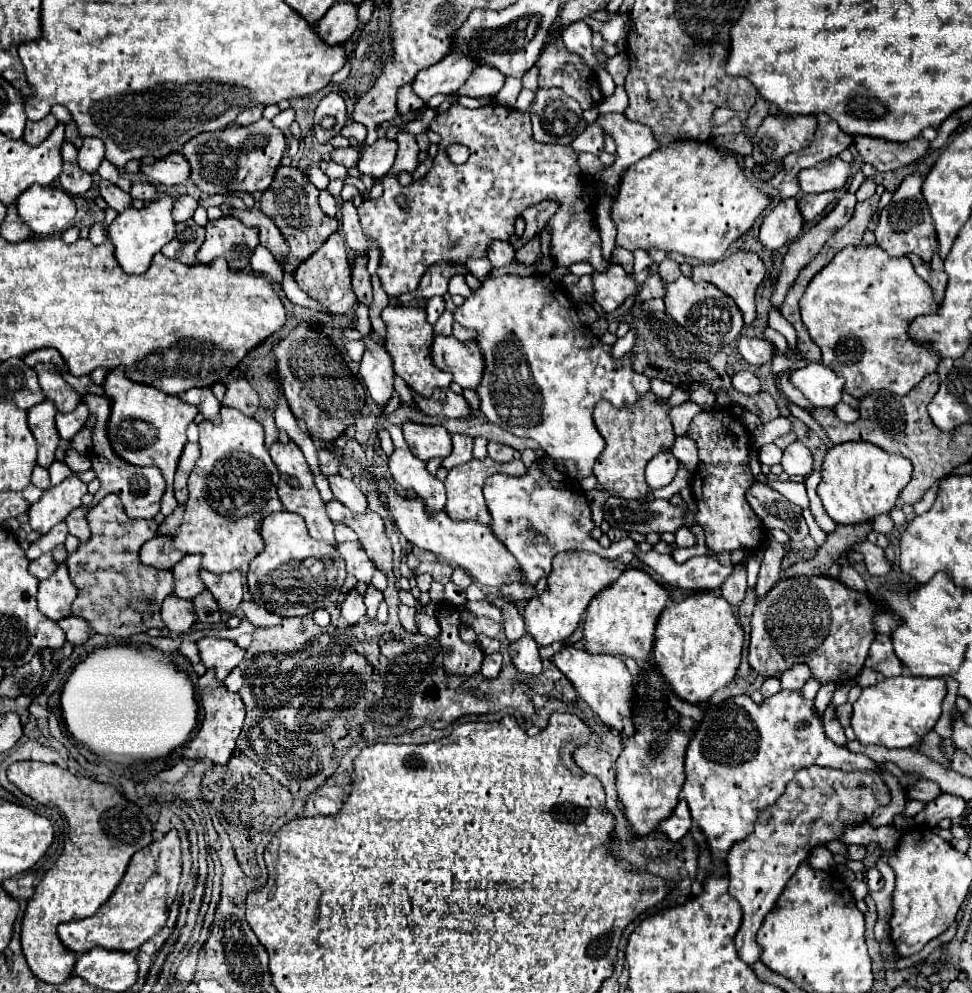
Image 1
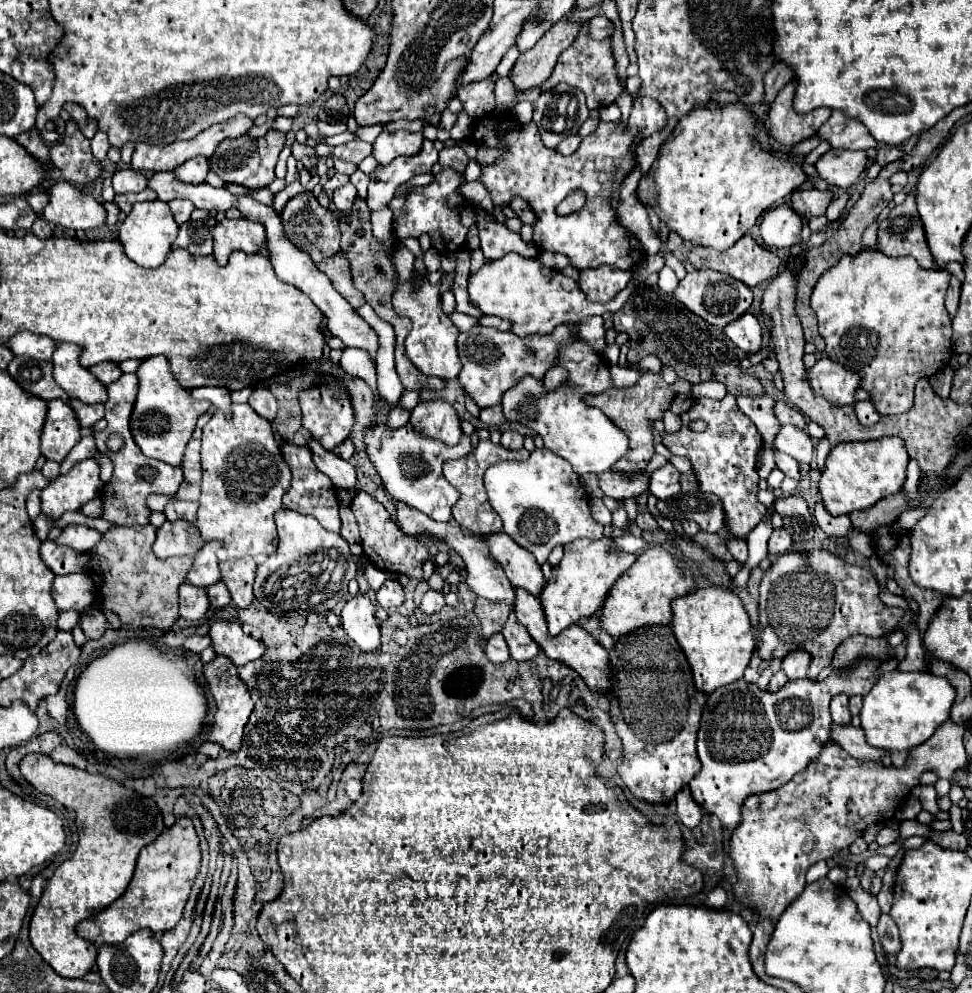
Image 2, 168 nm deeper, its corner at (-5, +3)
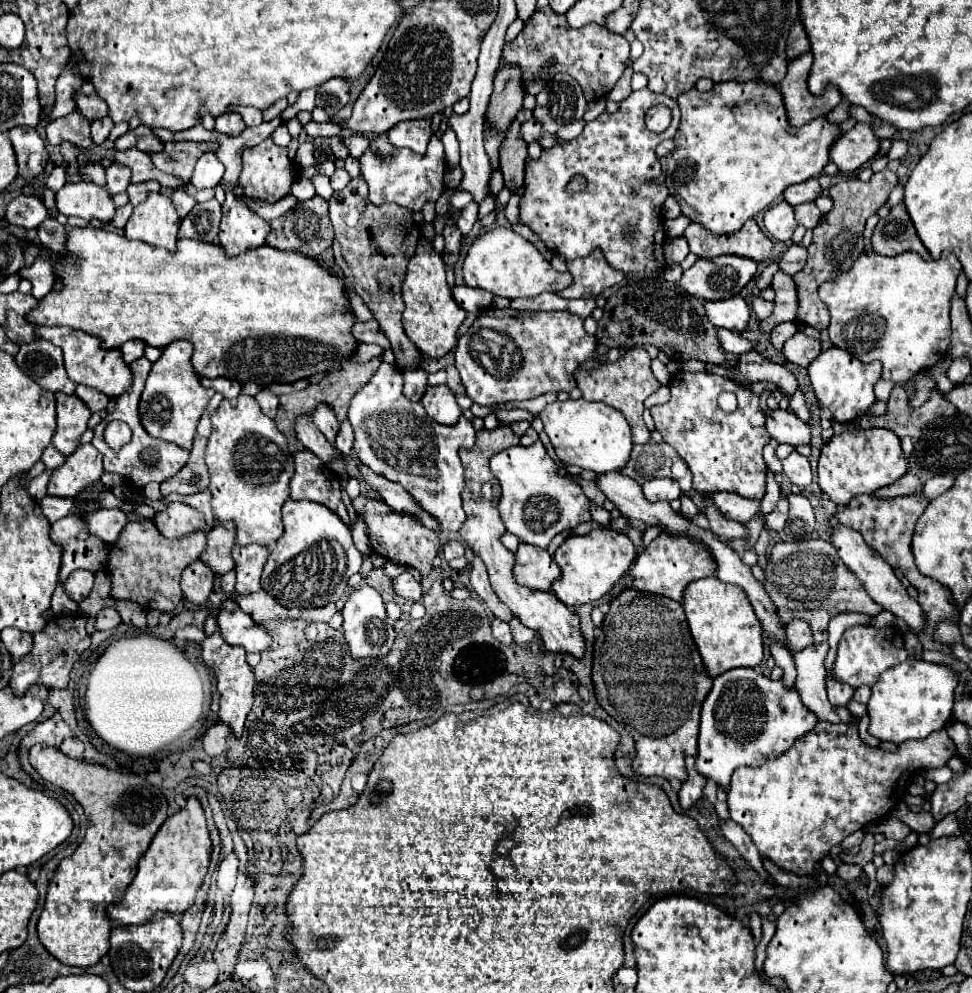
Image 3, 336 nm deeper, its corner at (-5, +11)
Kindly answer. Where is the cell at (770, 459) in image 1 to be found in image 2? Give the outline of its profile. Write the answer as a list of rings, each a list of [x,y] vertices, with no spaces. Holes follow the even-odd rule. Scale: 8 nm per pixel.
[[[773,451],[773,455],[775,455],[777,467],[779,467],[787,477],[799,481],[799,463],[795,463],[793,457],[789,457],[789,455],[781,453],[781,451]]]

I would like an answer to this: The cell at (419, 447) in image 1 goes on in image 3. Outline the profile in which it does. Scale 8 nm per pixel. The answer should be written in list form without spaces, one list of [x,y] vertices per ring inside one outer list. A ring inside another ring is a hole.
[[[447,385],[427,387],[421,403],[427,415],[441,425],[455,425],[457,419],[461,417],[461,409],[457,405],[455,393]]]

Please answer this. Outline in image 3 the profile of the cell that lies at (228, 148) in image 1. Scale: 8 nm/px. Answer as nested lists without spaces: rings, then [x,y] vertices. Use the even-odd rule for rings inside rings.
[[[265,139],[263,143],[245,149],[243,151],[243,171],[241,171],[241,187],[243,193],[251,199],[261,199],[267,203],[277,203],[279,199],[283,199],[291,185],[297,179],[297,169],[293,165],[293,161],[287,157],[287,149],[285,147],[277,147],[271,139]]]

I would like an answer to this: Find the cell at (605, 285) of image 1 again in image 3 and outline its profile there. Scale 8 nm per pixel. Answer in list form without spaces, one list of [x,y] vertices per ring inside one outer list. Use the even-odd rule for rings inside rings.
[[[599,249],[583,259],[567,259],[567,271],[573,275],[571,287],[557,291],[559,297],[577,299],[577,297],[597,297],[603,289],[613,287],[623,281],[623,273],[615,271],[603,257]]]

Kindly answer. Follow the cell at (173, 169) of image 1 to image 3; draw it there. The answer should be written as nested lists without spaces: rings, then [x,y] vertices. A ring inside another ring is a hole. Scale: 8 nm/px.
[[[207,153],[207,155],[203,155],[203,157],[197,161],[191,183],[193,183],[197,189],[211,189],[211,187],[217,187],[217,185],[219,185],[223,173],[225,173],[223,163],[221,163],[213,153]]]

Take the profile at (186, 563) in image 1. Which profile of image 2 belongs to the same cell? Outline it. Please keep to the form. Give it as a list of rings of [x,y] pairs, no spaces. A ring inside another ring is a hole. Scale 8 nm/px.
[[[205,543],[199,553],[195,555],[195,561],[193,561],[193,567],[187,575],[187,581],[197,585],[197,587],[209,587],[217,581],[221,581],[221,573],[219,573],[219,563],[217,563],[217,549],[221,547],[221,543]]]

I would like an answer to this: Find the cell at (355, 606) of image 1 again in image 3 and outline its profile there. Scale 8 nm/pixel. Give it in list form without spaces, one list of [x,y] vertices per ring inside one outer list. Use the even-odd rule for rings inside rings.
[[[359,587],[351,593],[349,601],[345,603],[343,611],[343,635],[349,645],[351,657],[361,659],[361,657],[385,657],[393,645],[393,625],[387,625],[387,613],[385,613],[385,603],[381,595],[373,587]]]

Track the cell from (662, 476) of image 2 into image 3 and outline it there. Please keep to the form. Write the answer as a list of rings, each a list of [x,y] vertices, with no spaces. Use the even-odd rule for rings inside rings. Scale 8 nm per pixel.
[[[651,479],[645,485],[641,485],[641,489],[645,499],[651,503],[673,501],[681,497],[681,489],[679,489],[679,483],[675,483],[675,479]]]

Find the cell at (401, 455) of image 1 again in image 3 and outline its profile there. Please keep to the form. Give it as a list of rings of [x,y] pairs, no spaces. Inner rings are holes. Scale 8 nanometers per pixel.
[[[381,363],[369,383],[351,399],[351,425],[355,433],[353,451],[375,473],[399,483],[417,505],[437,519],[441,533],[457,533],[465,523],[461,491],[465,487],[459,459],[461,447],[475,443],[475,429],[467,417],[447,427],[431,421],[421,403],[403,397],[403,373],[391,363]]]

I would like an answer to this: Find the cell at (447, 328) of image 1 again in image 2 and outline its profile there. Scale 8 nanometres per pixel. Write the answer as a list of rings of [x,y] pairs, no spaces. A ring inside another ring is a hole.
[[[454,312],[449,315],[449,318],[453,322],[453,324],[457,327],[459,332],[467,332],[472,327],[478,324],[478,319],[474,318],[470,315]]]

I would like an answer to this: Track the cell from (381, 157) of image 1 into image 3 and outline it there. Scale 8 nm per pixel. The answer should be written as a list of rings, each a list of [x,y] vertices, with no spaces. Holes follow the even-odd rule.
[[[415,119],[415,121],[407,121],[407,123],[397,123],[391,131],[387,131],[387,135],[395,147],[407,147],[407,149],[423,155],[429,139],[433,135],[431,119]]]

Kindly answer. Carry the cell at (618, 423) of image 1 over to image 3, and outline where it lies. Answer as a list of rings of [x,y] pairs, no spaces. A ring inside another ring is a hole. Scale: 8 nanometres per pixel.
[[[631,347],[617,361],[607,361],[595,369],[577,369],[575,381],[585,401],[603,401],[625,415],[633,429],[633,443],[647,443],[651,439],[649,429],[643,423],[643,401],[661,385],[651,373],[651,357],[643,347]]]

